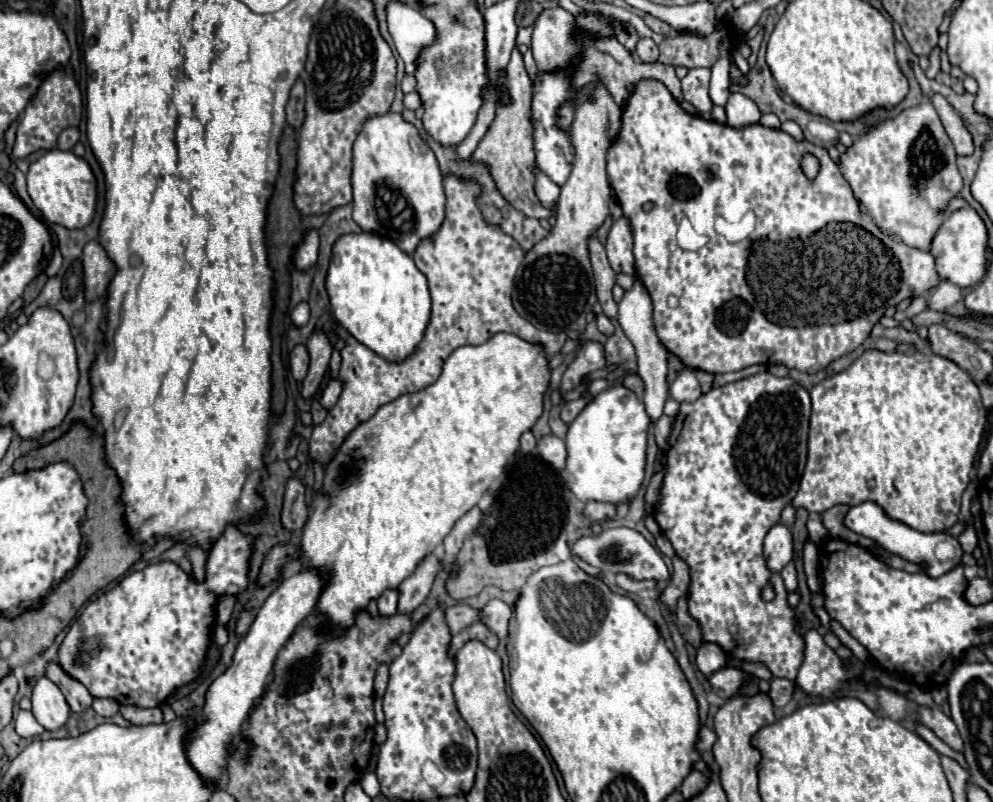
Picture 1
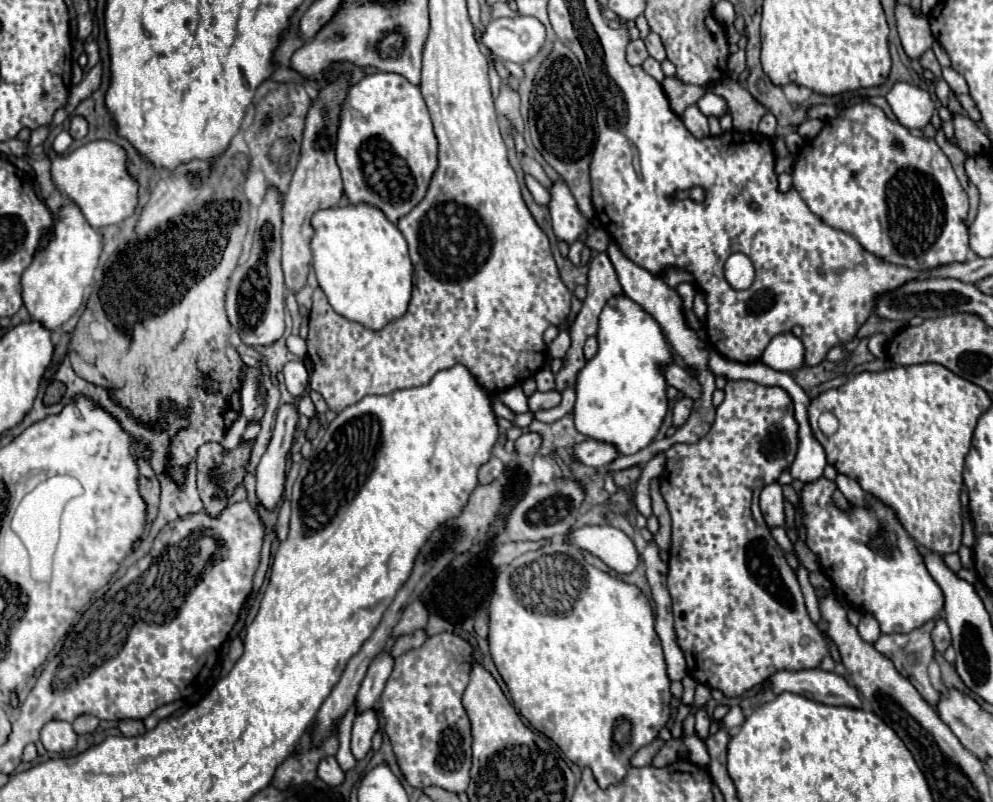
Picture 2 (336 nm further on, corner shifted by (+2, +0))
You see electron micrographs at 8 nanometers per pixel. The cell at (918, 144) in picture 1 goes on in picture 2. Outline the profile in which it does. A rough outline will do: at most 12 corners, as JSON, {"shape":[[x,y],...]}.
{"shape":[[878,106],[798,152],[814,214],[886,262],[968,260],[968,196]]}

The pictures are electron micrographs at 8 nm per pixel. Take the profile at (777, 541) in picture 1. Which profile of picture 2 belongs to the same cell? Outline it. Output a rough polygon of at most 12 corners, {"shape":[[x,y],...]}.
{"shape":[[780,484],[762,490],[760,510],[770,528],[784,526]]}

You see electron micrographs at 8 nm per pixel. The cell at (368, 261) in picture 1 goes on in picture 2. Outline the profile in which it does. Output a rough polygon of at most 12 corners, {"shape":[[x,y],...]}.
{"shape":[[368,204],[316,212],[312,268],[340,316],[404,316],[412,262]]}

